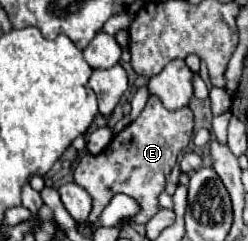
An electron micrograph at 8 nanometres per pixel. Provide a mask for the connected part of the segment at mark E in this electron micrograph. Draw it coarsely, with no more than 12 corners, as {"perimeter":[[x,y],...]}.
{"perimeter":[[150,95],[104,153],[86,153],[74,181],[94,223],[116,193],[148,223],[178,153],[192,139],[190,109]]}

